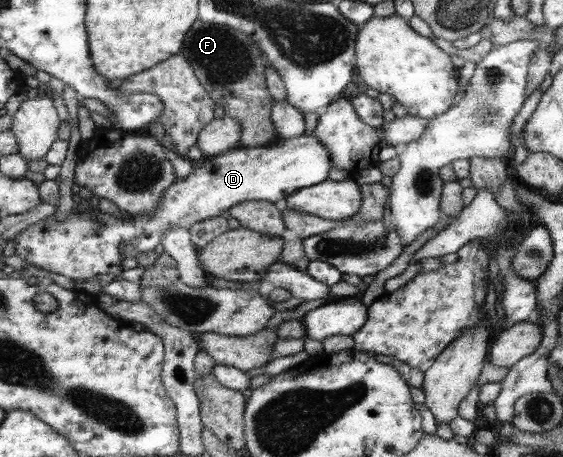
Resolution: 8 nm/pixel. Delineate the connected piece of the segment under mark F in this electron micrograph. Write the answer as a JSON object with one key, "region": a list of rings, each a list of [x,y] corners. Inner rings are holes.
{"region":[[[199,17],[192,29],[185,35],[186,59],[194,67],[194,73],[200,80],[206,93],[218,107],[242,125],[240,146],[271,146],[279,140],[274,128],[272,107],[275,100],[270,95],[268,81],[265,79],[266,59],[256,41],[246,32],[219,23],[202,21]]]}

